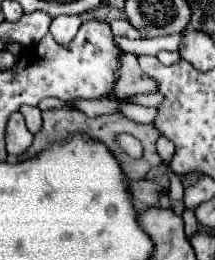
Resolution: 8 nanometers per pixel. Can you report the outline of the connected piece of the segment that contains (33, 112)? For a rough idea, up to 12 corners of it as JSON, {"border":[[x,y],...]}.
{"border":[[30,106],[20,108],[32,134],[42,130],[42,112]]}

